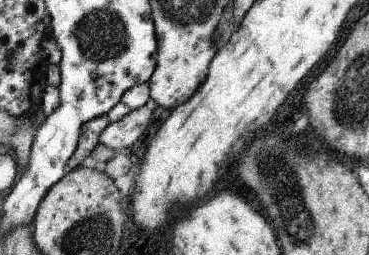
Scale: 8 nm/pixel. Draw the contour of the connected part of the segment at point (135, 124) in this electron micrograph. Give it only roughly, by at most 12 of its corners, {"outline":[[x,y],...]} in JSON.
{"outline":[[156,103],[111,122],[100,144],[127,151],[149,127]]}

